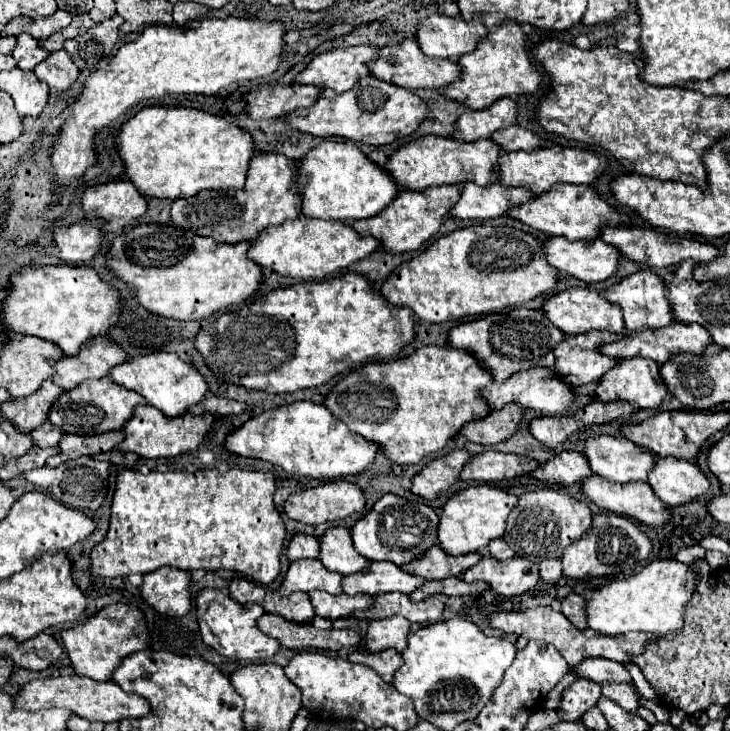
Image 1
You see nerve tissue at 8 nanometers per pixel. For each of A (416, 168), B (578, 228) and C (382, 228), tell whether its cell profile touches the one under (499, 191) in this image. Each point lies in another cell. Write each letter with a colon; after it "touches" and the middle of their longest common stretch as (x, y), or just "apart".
A: touches (480, 185)
B: touches (520, 205)
C: touches (457, 200)

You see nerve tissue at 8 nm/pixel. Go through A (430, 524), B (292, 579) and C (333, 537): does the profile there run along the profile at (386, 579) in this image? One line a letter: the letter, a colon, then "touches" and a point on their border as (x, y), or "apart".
A: touches (387, 560)
B: touches (342, 584)
C: touches (358, 571)

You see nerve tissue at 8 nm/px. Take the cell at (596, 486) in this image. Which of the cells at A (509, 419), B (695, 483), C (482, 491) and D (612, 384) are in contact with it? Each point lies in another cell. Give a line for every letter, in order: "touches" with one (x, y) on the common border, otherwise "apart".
A: apart
B: touches (657, 494)
C: apart
D: apart

